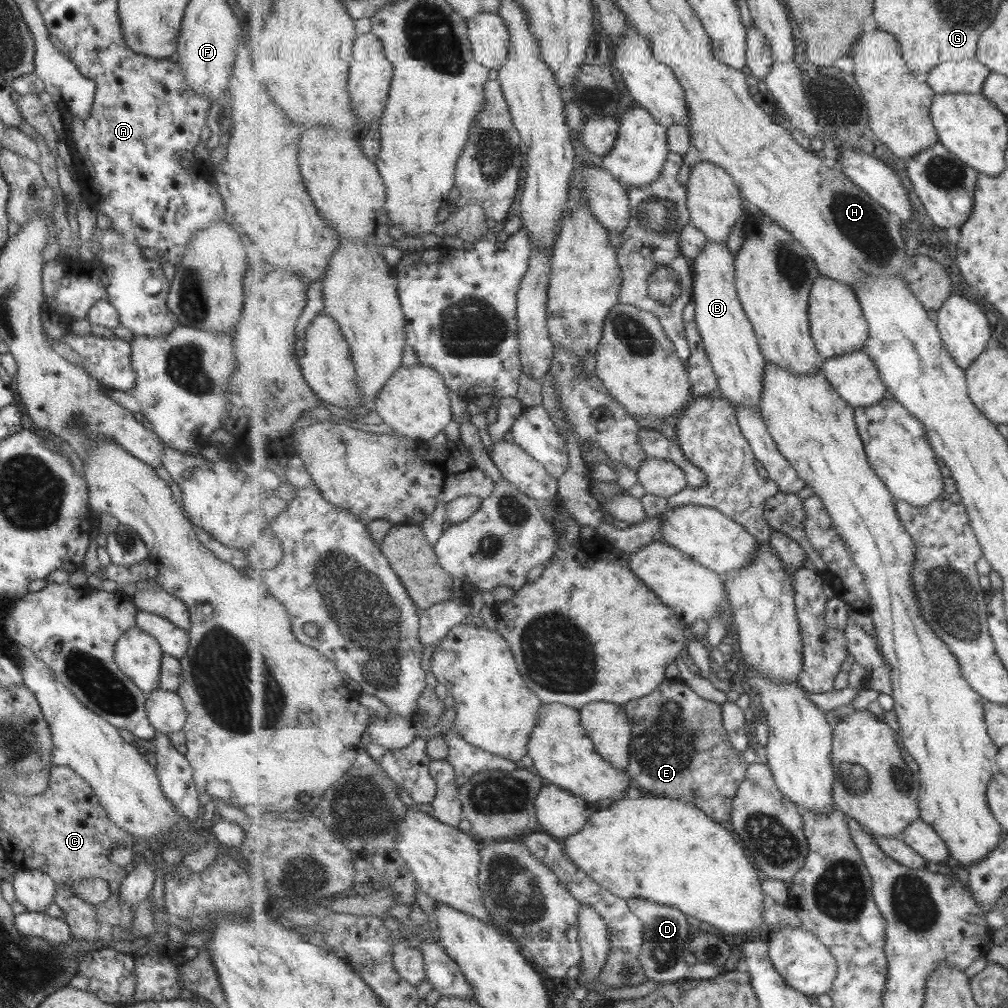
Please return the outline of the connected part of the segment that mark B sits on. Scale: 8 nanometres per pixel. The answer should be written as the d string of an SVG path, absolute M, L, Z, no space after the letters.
M709 240L691 265L694 269L693 301L696 304L696 323L703 337L707 356L718 376L719 394L733 404L760 412L768 360L738 295L735 258L724 244Z

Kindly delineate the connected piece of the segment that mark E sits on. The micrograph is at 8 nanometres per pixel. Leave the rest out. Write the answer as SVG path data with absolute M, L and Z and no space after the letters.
M672 673L654 693L628 702L624 709L630 716L633 734L630 765L626 770L631 781L650 794L693 802L717 822L728 823L734 812L734 798L747 779L750 763L746 761L744 752L737 750L730 741L722 705L701 698Z

